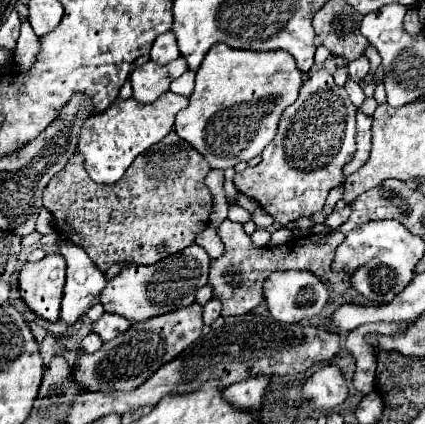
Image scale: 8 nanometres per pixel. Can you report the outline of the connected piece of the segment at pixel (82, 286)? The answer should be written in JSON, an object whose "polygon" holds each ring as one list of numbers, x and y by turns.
{"polygon":[[62,241,60,255,66,259,66,285,60,309,60,321,72,327,80,315,84,315,96,301,106,285,104,273,94,265,94,261,76,247,74,243]]}

